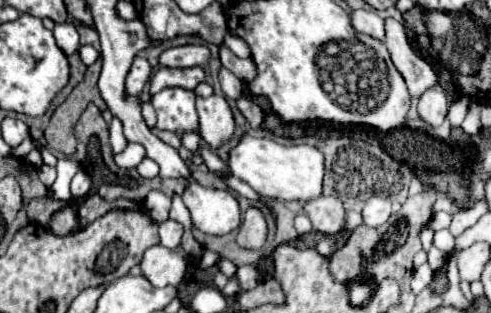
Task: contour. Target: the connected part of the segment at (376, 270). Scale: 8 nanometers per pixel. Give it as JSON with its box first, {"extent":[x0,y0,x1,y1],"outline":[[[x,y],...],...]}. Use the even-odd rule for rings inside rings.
{"extent":[329,189,437,287],"outline":[[[427,189],[423,193],[409,197],[403,203],[403,207],[397,213],[393,213],[381,227],[359,225],[351,233],[347,245],[329,257],[329,271],[333,279],[343,283],[343,281],[353,281],[361,277],[371,277],[375,283],[381,283],[383,279],[391,277],[401,287],[409,287],[409,279],[413,271],[413,255],[421,249],[419,233],[433,215],[435,199],[437,199],[437,191]]]}

